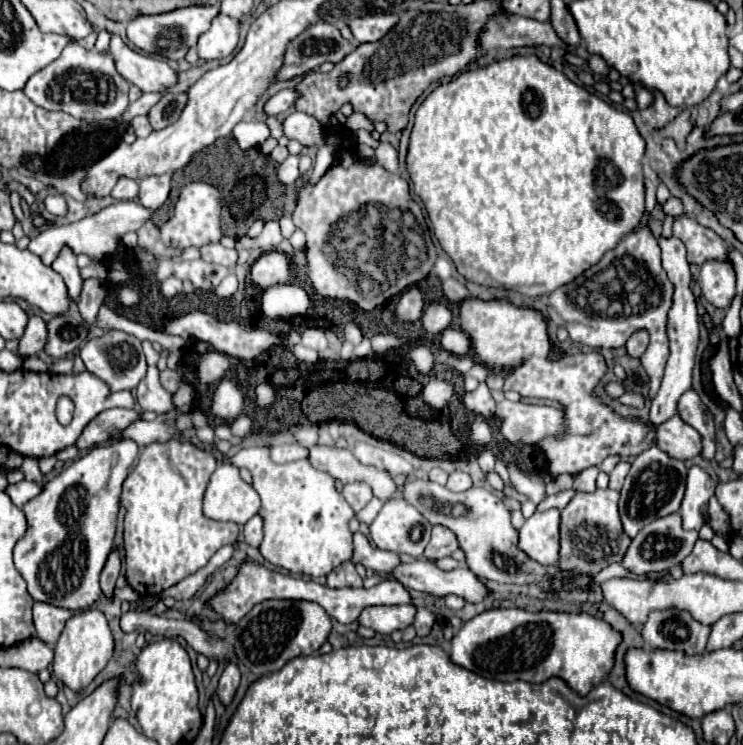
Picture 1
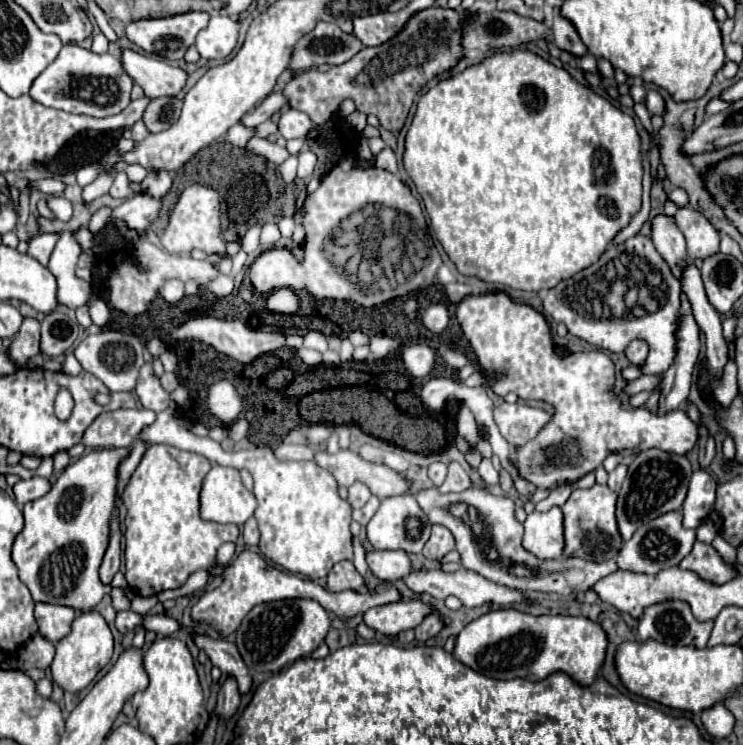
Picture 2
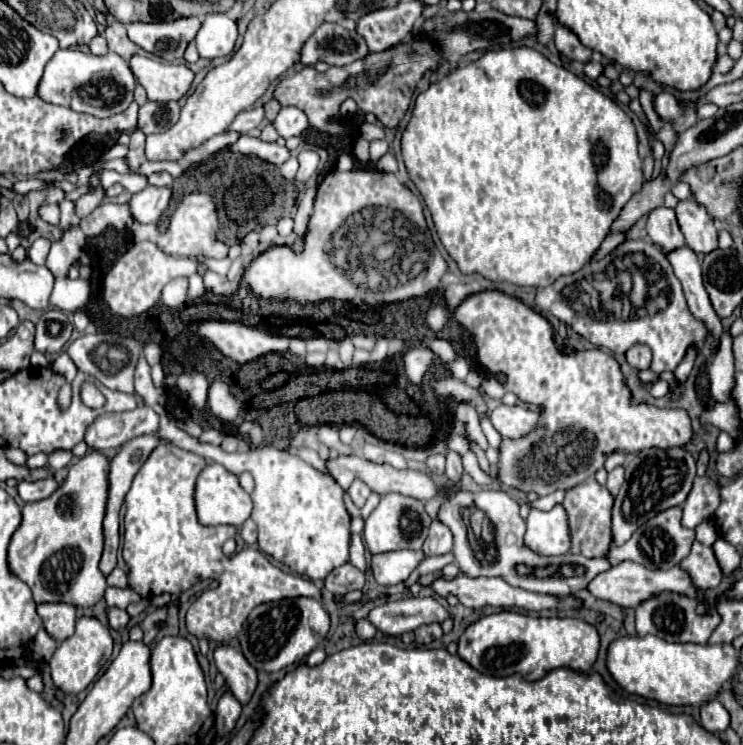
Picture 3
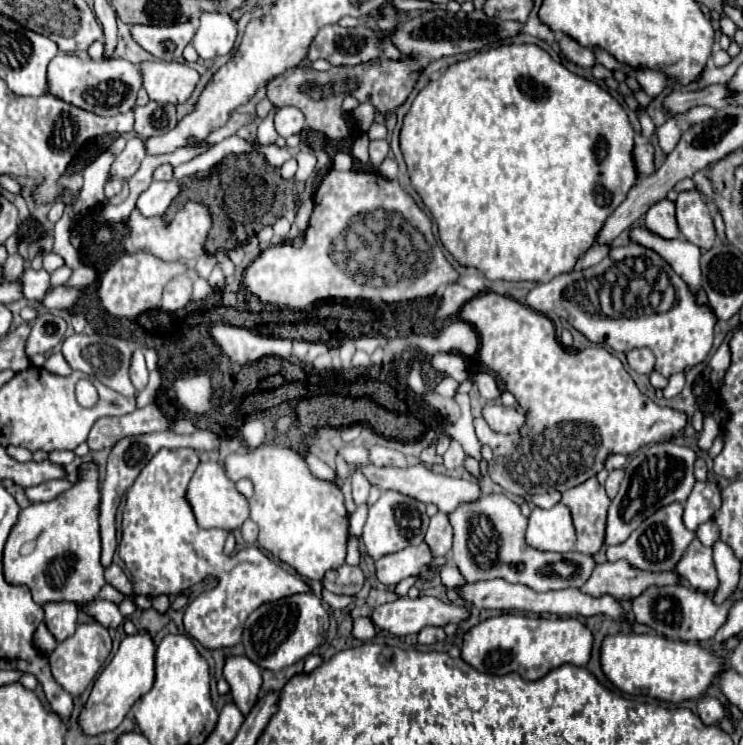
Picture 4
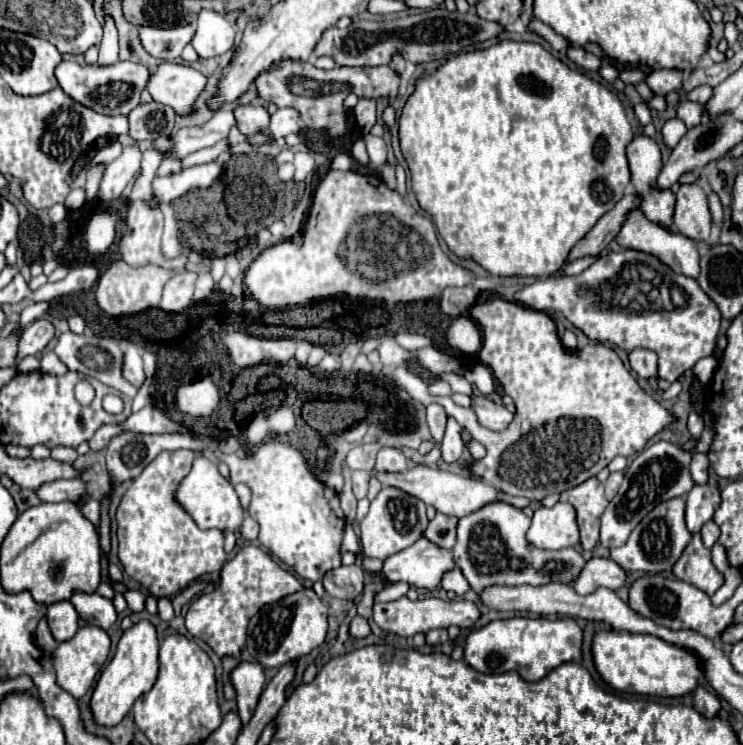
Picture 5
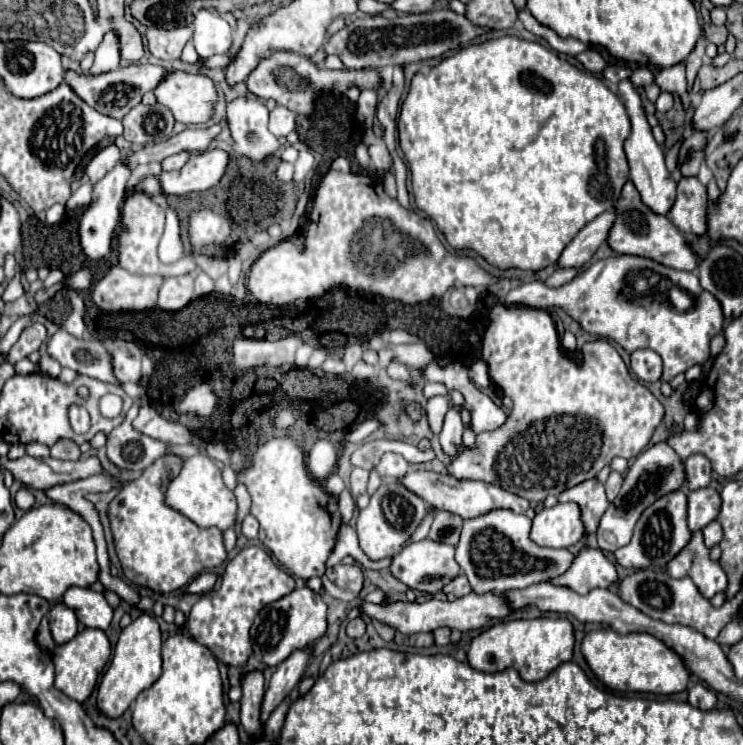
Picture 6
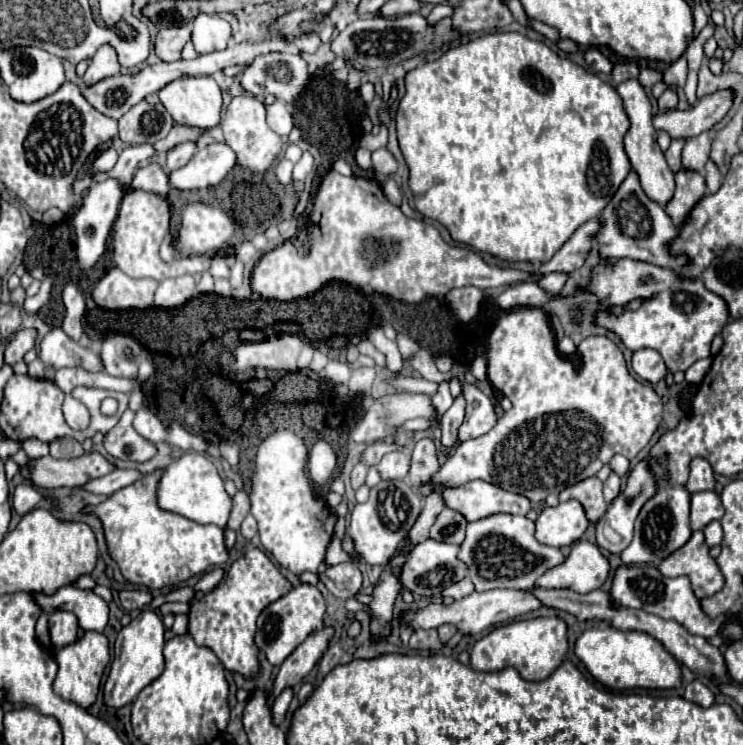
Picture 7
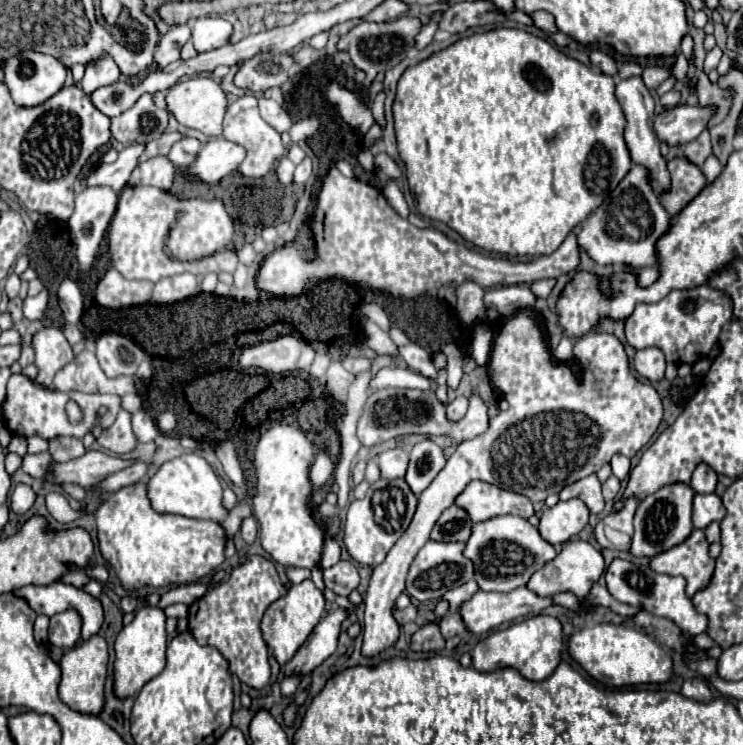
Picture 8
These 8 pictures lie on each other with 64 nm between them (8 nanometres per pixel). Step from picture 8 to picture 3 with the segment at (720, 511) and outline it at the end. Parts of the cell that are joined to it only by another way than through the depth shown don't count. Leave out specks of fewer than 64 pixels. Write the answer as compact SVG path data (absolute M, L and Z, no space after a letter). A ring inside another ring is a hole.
M696 476L692 490L690 490L690 494L682 506L682 510L684 510L682 526L684 528L696 528L700 522L714 516L718 502L720 502L718 482L714 482L708 476Z

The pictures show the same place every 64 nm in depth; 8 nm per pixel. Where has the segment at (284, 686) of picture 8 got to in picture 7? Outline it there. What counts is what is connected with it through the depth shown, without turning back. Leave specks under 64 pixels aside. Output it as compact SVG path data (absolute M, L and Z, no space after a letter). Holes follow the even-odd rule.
M288 688L288 690L284 690L284 692L276 698L276 702L274 702L274 706L272 706L272 722L274 722L276 726L280 726L282 720L286 718L286 712L288 712L288 706L290 706L290 702L292 702L292 696L294 696L294 692L292 692L292 688Z

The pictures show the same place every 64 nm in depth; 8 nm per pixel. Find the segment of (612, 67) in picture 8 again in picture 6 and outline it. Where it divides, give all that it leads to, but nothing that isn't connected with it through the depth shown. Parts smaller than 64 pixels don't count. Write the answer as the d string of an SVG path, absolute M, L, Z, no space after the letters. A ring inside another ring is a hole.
M590 50L590 54L576 54L574 56L586 70L594 72L594 74L600 74L604 68L606 68L606 62L604 58L596 52L596 50Z

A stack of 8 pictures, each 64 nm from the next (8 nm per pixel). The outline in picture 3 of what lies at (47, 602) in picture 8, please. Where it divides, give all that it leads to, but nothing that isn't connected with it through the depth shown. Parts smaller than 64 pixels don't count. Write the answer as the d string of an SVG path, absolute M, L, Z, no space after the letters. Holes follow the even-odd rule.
M110 608L108 610L108 624L122 632L122 630L128 630L130 628L130 622L132 622L132 616L126 612L126 610L118 610L118 608Z

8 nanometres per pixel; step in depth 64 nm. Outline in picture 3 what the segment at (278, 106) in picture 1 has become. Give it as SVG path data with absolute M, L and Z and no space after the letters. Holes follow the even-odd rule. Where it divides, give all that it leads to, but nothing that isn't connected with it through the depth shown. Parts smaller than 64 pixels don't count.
M256 106L256 108L252 108L252 110L240 112L240 114L236 116L236 120L230 124L228 130L236 130L236 132L246 134L248 130L256 128L258 124L262 124L262 120L264 120L264 106Z

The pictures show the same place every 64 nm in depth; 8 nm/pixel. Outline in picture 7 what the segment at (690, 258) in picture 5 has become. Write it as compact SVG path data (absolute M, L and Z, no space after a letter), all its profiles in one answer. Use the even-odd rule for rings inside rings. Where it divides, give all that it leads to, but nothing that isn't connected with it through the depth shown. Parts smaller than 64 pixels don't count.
M630 172L622 182L614 198L602 210L600 218L604 220L604 228L596 238L596 246L602 258L632 258L674 270L680 270L680 266L688 264L688 258L684 258L684 254L672 254L672 250L668 250L668 242L680 234L680 228L672 224L668 214L656 202L646 198L634 172Z

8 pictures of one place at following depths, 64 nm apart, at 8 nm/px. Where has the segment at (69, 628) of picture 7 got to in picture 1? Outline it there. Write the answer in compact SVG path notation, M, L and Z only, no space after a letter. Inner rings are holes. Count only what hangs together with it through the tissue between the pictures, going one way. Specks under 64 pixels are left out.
M34 602L34 626L36 636L48 644L54 646L64 630L66 620L72 616L70 610L46 604L46 602Z

